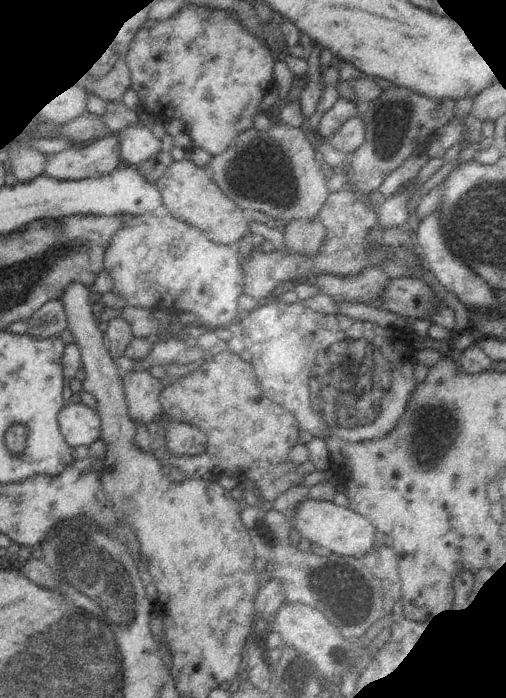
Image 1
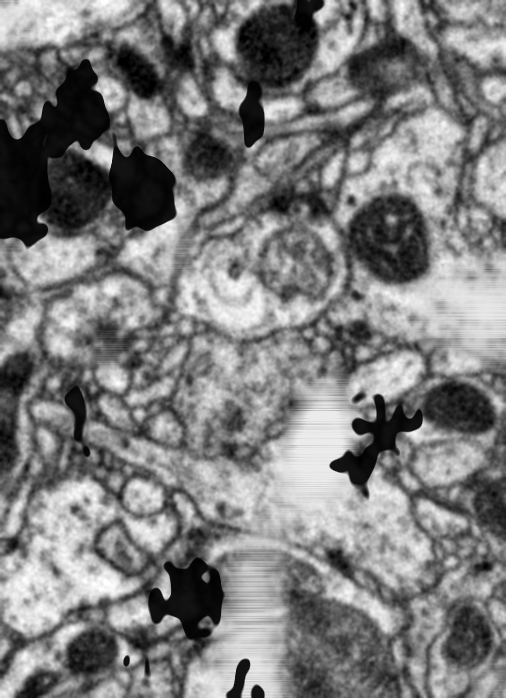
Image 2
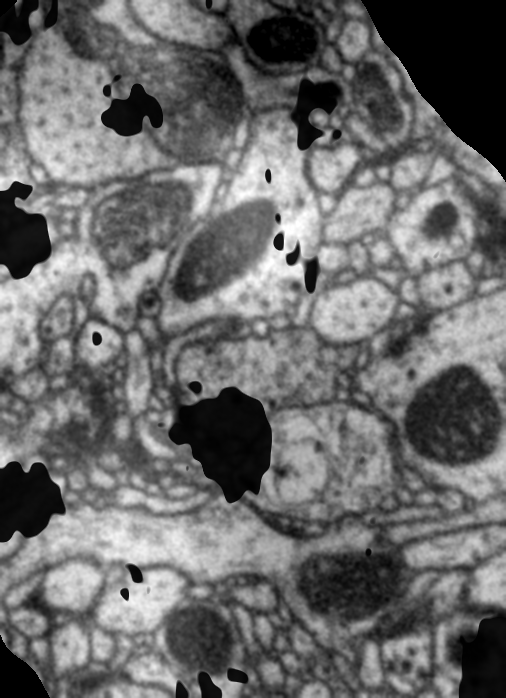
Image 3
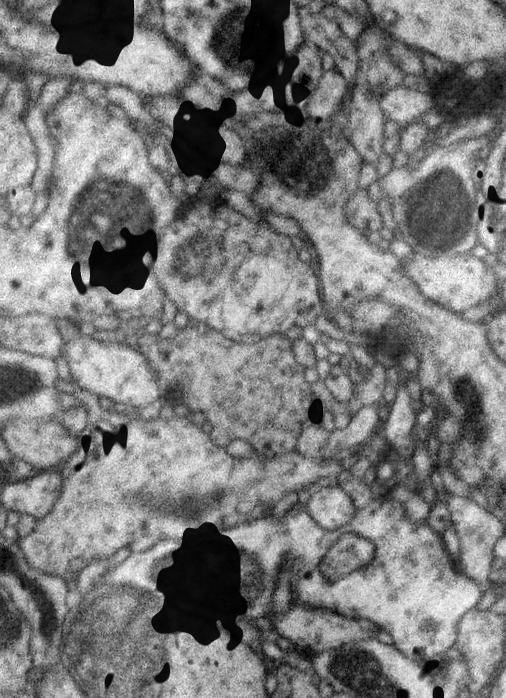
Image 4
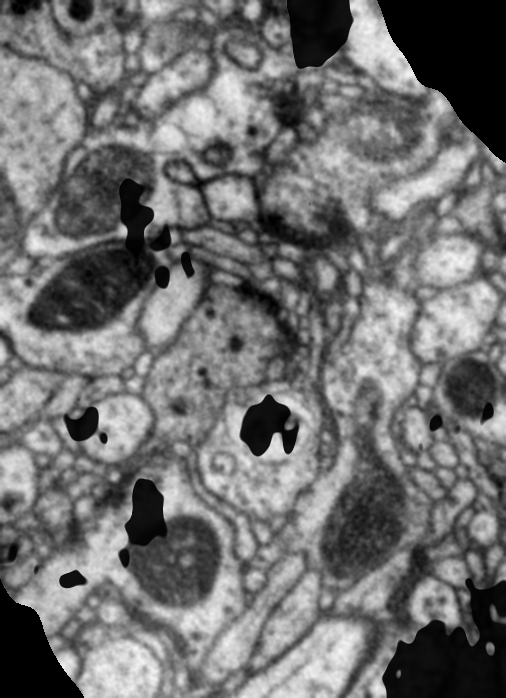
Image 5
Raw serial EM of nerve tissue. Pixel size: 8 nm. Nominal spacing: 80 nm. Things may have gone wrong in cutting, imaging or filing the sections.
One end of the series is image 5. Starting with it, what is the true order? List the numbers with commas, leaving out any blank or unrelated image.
5, 3, 4, 2, 1

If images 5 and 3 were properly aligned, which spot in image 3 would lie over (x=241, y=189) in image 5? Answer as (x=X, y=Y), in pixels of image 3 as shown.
(x=82, y=354)

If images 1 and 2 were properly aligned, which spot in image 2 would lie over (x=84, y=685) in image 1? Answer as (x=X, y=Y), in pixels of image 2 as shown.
(x=345, y=663)

